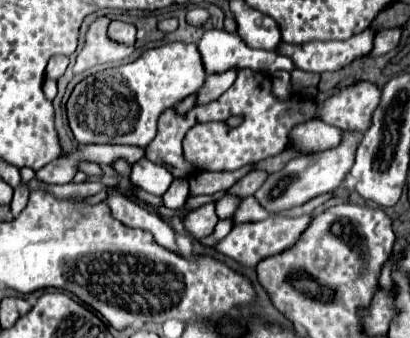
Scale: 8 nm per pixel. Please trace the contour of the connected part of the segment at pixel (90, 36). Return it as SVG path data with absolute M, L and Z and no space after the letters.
M99 17L89 25L87 35L85 35L85 45L77 55L73 73L87 71L89 67L99 65L99 63L121 61L133 53L135 47L125 47L125 45L117 45L109 41L107 25L109 25L109 17Z

